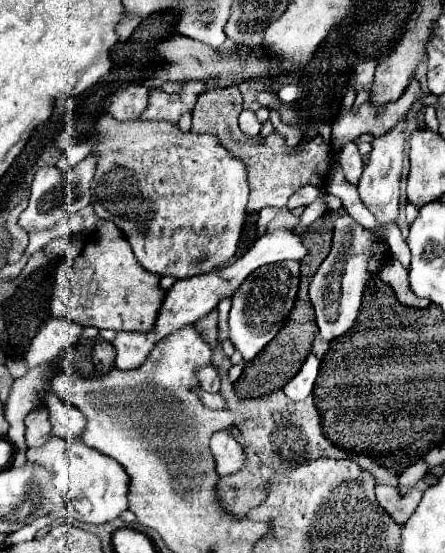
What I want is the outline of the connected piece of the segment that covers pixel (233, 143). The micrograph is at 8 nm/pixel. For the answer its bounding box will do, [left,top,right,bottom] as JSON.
[191,86,333,212]

